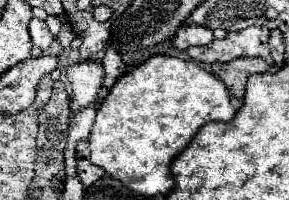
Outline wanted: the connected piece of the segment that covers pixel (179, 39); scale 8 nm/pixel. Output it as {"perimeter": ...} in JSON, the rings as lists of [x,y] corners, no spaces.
{"perimeter":[[[181,25],[173,39],[173,45],[185,51],[191,45],[209,45],[213,41],[213,31],[201,25]]]}

